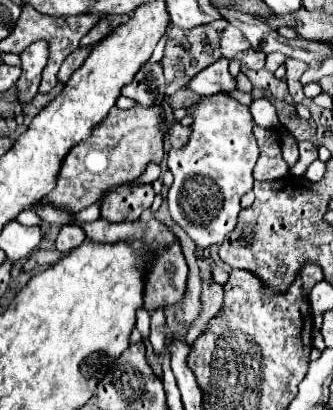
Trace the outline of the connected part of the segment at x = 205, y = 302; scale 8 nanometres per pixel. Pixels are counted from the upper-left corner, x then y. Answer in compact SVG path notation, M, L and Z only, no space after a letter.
M202 285L202 313L200 313L200 321L194 323L194 327L190 327L186 335L186 343L192 347L192 343L196 341L196 337L200 337L198 333L202 333L204 329L208 329L208 321L212 321L212 317L216 317L216 313L220 313L224 305L224 289L222 285Z

